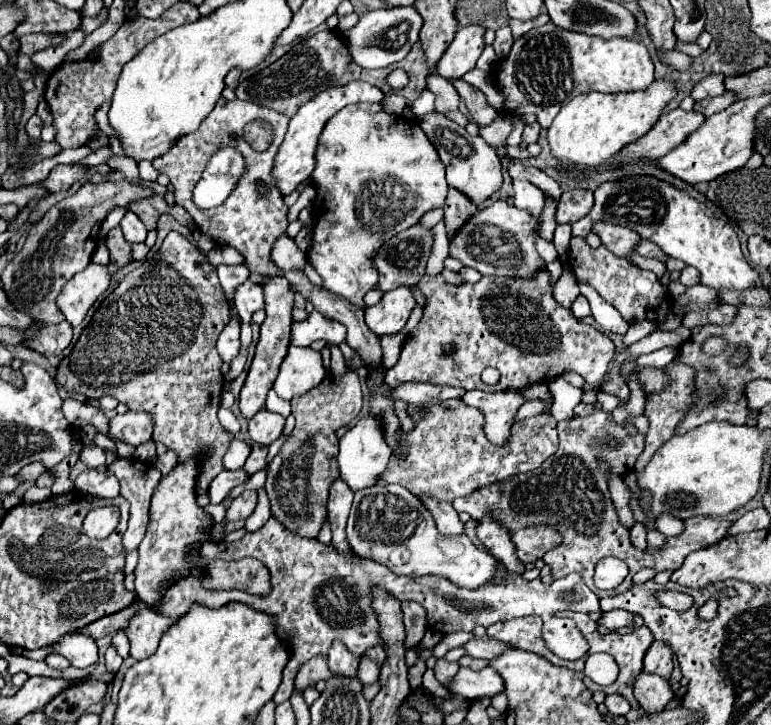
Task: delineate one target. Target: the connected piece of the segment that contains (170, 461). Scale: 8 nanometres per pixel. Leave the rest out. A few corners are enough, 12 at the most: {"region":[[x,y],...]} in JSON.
{"region":[[173,451],[157,459],[157,469],[167,475],[177,465]]}

